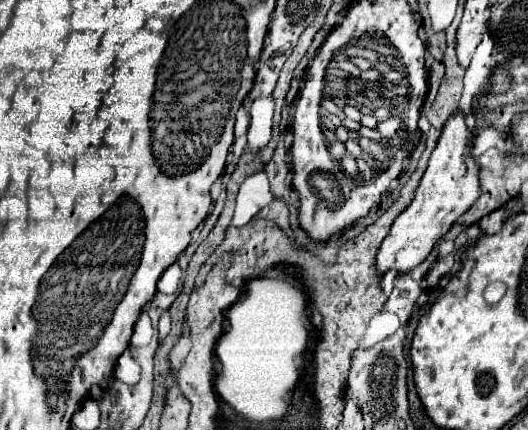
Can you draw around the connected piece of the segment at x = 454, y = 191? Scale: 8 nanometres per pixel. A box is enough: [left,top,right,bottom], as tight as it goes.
[377,113,479,275]

